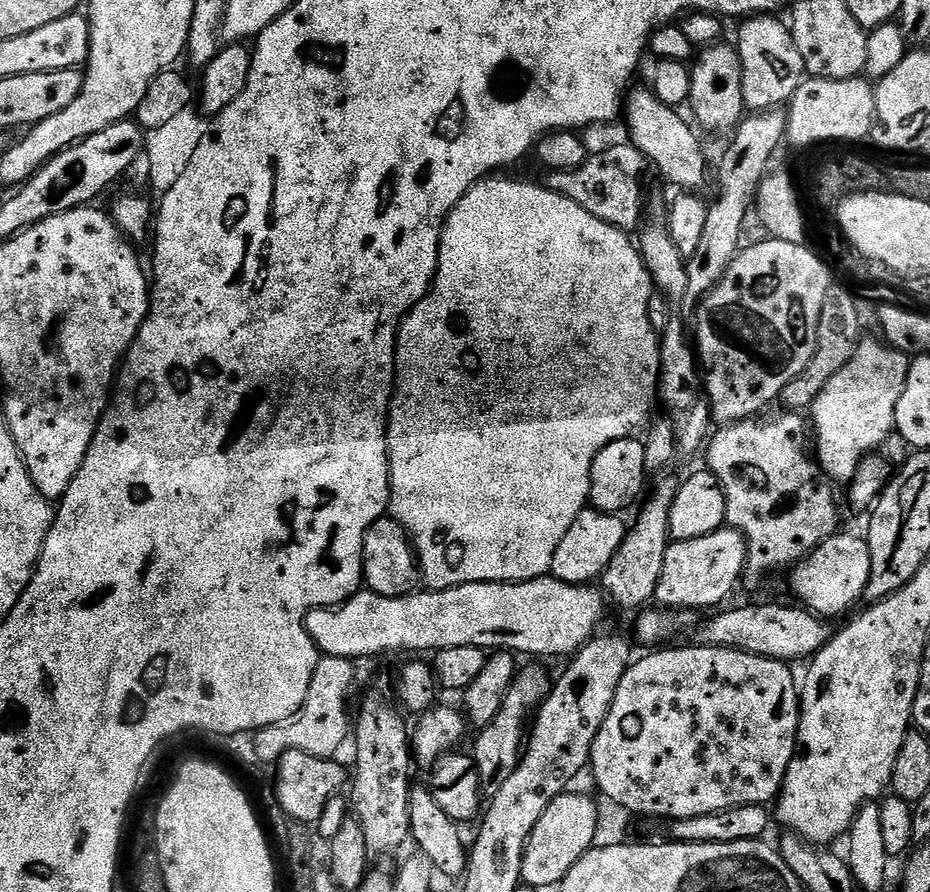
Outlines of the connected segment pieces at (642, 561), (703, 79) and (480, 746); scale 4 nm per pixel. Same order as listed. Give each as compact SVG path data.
M664 480L653 490L652 497L643 501L644 509L637 514L636 525L633 523L629 527L622 546L618 546L618 554L614 554L610 566L604 571L602 591L611 603L613 600L624 612L639 613L656 599L658 578L662 578L662 562L672 540L670 508L674 506L677 487L677 481Z
M717 42L709 44L704 52L695 57L691 65L692 81L690 82L690 98L688 104L696 115L695 123L708 132L728 132L739 125L746 115L742 98L742 62L740 53L731 43Z
M528 662L517 671L514 682L502 702L502 710L498 710L498 718L490 722L490 726L479 729L475 733L476 745L470 748L472 761L476 763L480 790L485 797L491 798L502 790L502 785L512 777L514 770L520 765L522 749L526 744L526 729L533 719L537 708L552 692L553 677L543 668L543 663Z

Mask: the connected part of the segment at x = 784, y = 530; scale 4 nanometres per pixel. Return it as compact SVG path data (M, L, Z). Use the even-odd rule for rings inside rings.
M784 410L781 411L781 413L781 416L776 416L773 420L768 421L764 421L764 418L753 418L750 420L740 420L737 424L725 424L719 429L720 433L718 433L717 436L715 433L706 444L706 453L708 452L708 464L706 464L707 471L716 475L718 482L722 486L722 490L726 494L727 527L739 530L744 536L745 542L748 544L748 561L744 564L743 579L746 581L746 584L748 580L748 584L752 588L758 587L771 572L780 572L783 568L788 570L799 564L800 561L808 557L814 549L820 547L822 542L826 542L826 538L836 535L838 529L841 527L840 504L836 501L836 491L838 491L837 485L821 473L819 463L810 455L809 421L799 412Z

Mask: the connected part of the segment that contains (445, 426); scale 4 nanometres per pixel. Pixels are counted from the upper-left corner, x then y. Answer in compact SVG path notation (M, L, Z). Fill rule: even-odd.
M485 178L485 179L483 179L483 180L480 180L480 181L478 181L478 183L477 183L477 184L476 184L476 185L474 185L474 186L473 186L473 187L472 187L472 188L471 188L471 189L470 189L470 190L469 190L469 192L468 192L468 193L466 193L466 194L465 194L465 196L463 196L463 197L462 197L462 199L460 199L460 201L459 201L459 202L458 202L458 206L454 206L454 210L453 210L453 211L452 211L452 212L451 212L451 213L450 213L450 214L449 214L449 216L448 216L448 219L447 219L447 220L445 220L445 222L444 222L444 229L443 229L443 230L442 230L442 234L441 234L441 235L440 235L440 253L439 253L439 254L438 254L438 266L437 266L437 267L436 267L436 277L435 277L435 278L434 278L434 279L432 279L432 287L431 287L431 288L429 288L429 289L428 289L428 293L427 293L427 294L426 294L426 295L424 295L424 296L423 296L423 297L422 297L422 299L420 299L420 301L419 301L419 302L418 302L418 303L417 303L417 304L416 304L416 305L414 305L414 307L412 307L412 310L411 310L411 312L409 312L409 313L408 313L408 315L407 315L407 316L405 316L405 317L404 317L404 321L402 321L402 323L401 323L401 324L400 324L400 332L399 332L399 334L398 334L398 335L396 335L396 387L395 387L395 389L394 389L394 399L393 399L393 402L392 402L392 407L391 407L391 409L390 409L390 419L389 419L389 421L388 421L388 474L389 474L389 476L391 476L391 478L392 478L392 499L391 499L391 501L390 501L390 516L391 516L391 517L392 517L392 518L393 518L393 519L395 519L395 520L396 520L396 521L397 521L397 522L398 522L398 523L400 523L400 524L401 524L401 526L402 526L402 527L403 527L403 528L404 528L404 529L405 529L405 531L406 531L406 532L407 532L407 533L408 533L408 538L409 538L409 540L411 540L411 544L412 544L412 545L413 545L413 547L414 547L414 548L415 548L415 549L416 549L416 556L417 556L417 558L418 558L418 560L419 560L419 564L420 564L420 575L421 575L421 577L422 577L422 580L423 580L423 583L424 583L424 584L425 584L425 585L427 585L427 587L428 587L428 588L429 588L429 589L431 589L431 591L434 591L434 592L437 592L437 591L438 591L438 590L446 590L446 589L447 589L447 588L453 588L453 587L454 587L454 586L462 586L462 585L463 585L463 584L469 584L469 583L470 583L470 582L486 582L486 583L487 583L487 584L519 584L519 583L520 583L520 581L521 581L521 580L533 580L533 579L534 579L534 578L538 578L538 577L539 577L539 576L547 576L547 575L549 575L549 573L551 573L551 571L552 571L552 563L553 563L553 562L554 562L554 553L556 553L556 551L558 551L558 546L562 546L562 538L566 538L566 530L570 530L570 526L571 526L571 524L572 524L572 523L573 523L573 522L574 522L574 518L578 518L578 514L582 514L582 510L583 510L583 509L584 509L584 508L587 508L587 507L589 507L589 504L590 504L590 503L589 503L589 496L590 496L590 494L591 494L591 467L592 467L592 465L594 465L594 458L595 458L595 456L596 456L596 455L597 455L597 454L598 454L598 452L599 452L599 451L600 451L600 450L602 450L602 448L603 448L603 447L604 447L604 446L609 446L609 445L610 445L610 442L616 442L616 441L617 441L617 440L618 440L618 439L626 439L626 438L628 438L628 437L631 437L631 436L632 436L632 435L633 435L633 434L636 434L636 433L639 433L639 432L638 432L638 430L639 430L639 428L640 428L640 427L642 427L642 428L641 428L641 429L643 429L643 428L644 428L644 427L645 427L645 425L647 425L647 424L648 424L648 423L649 423L649 420L648 420L648 415L650 415L650 414L651 414L651 412L652 412L652 403L653 403L653 404L654 404L654 405L655 405L655 404L656 404L656 403L657 403L657 400L658 400L658 385L659 385L659 383L660 383L660 336L659 336L659 335L658 335L658 331L657 331L657 330L656 330L656 328L655 328L655 326L653 326L653 325L652 325L652 324L651 324L651 319L650 319L650 302L651 302L651 298L652 298L652 296L653 296L653 295L654 295L654 285L653 285L653 282L652 282L652 275L651 275L651 274L649 274L649 273L648 273L648 267L646 267L646 265L645 265L645 264L644 264L644 257L643 257L643 256L641 256L641 255L640 255L640 249L639 249L639 247L637 247L637 245L636 245L636 244L635 244L635 243L634 243L634 240L633 240L633 237L632 237L632 236L631 236L631 235L629 235L629 233L626 233L626 232L623 232L623 231L622 231L622 230L618 230L618 229L617 229L617 228L615 228L615 227L614 227L614 226L610 226L610 225L609 225L609 224L607 224L607 223L606 223L606 222L602 222L602 218L594 218L594 214L589 214L589 213L588 213L588 211L587 211L587 210L582 210L582 206L578 206L578 202L570 202L570 198L562 198L562 194L558 194L558 193L557 193L557 192L550 192L550 191L548 191L548 189L547 189L547 188L545 188L545 187L543 187L543 186L541 186L541 185L540 185L540 184L539 184L539 183L536 183L536 184L537 184L537 185L536 185L536 184L523 184L523 182L522 182L522 181L520 181L520 180L492 180L492 179L496 179L496 178Z

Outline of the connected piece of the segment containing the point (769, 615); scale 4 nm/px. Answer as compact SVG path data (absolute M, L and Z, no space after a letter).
M744 604L741 608L732 608L729 612L725 610L717 611L709 618L705 624L700 624L696 628L695 643L700 646L710 648L736 648L739 652L749 652L755 656L768 656L771 660L782 660L785 662L793 662L792 660L800 660L811 658L817 652L823 650L824 645L830 639L830 631L821 617L805 610L803 607L783 608L780 604L764 604L759 608L756 604Z

